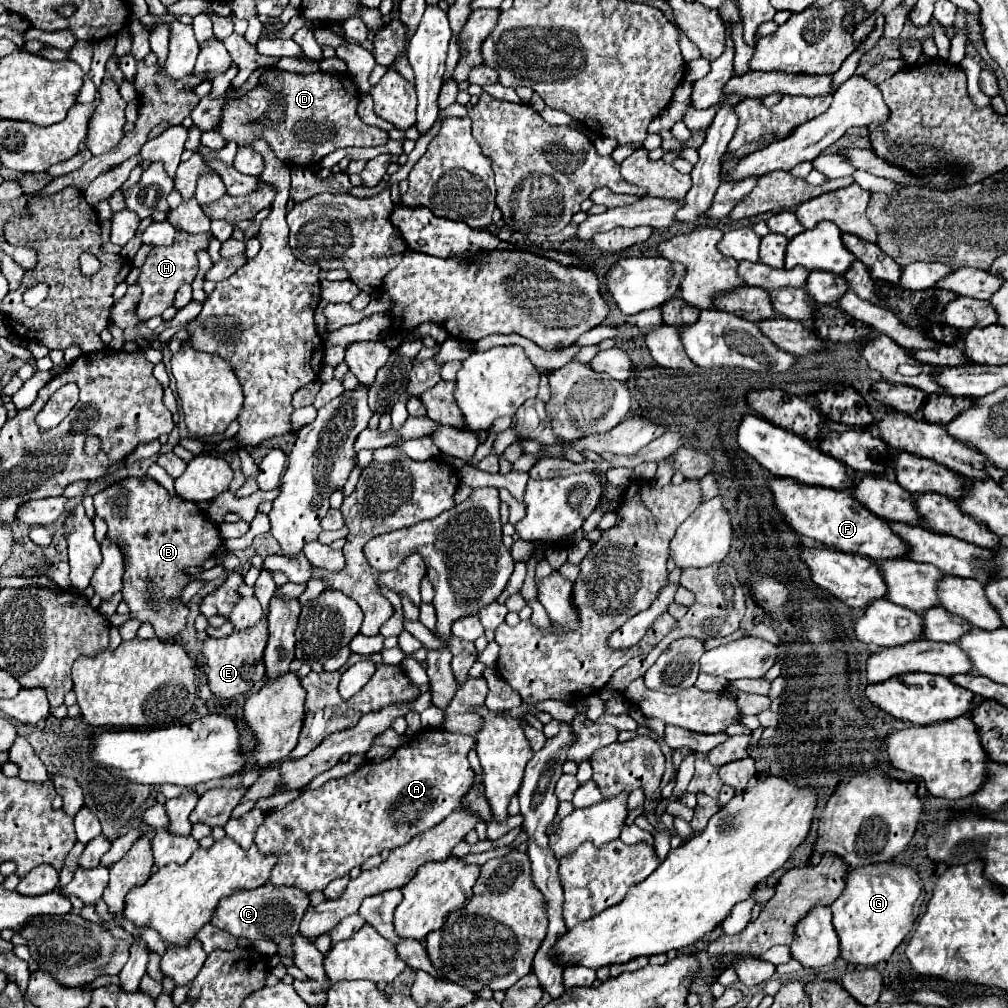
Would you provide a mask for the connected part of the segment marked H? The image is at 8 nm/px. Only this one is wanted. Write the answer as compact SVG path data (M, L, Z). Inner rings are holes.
M177 230L175 242L171 246L153 248L149 252L143 266L139 268L141 274L139 274L139 280L137 280L137 286L141 286L141 290L143 290L141 300L139 300L137 308L135 308L135 314L139 318L139 326L143 326L153 316L161 316L165 308L173 306L173 298L175 298L175 292L179 290L179 286L181 284L191 284L195 274L197 274L197 252L207 250L207 246L209 246L209 242L213 238L215 236L211 232L189 234L185 230Z

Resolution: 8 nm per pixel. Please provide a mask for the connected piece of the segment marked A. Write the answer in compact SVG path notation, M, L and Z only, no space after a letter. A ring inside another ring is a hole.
M423 730L415 738L401 746L397 754L383 762L367 760L355 772L325 782L317 790L305 790L297 800L289 802L279 812L269 812L265 822L257 828L255 844L261 854L277 856L277 864L271 870L271 882L275 886L295 886L311 894L325 890L325 886L341 876L347 876L351 868L361 866L367 858L407 844L413 836L433 828L453 810L461 806L461 798L475 782L475 772L469 766L467 752L475 744L475 738L467 734L451 734L445 730Z

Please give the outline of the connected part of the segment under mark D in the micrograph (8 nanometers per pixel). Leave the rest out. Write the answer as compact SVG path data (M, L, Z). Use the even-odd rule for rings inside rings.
M265 70L259 86L245 98L229 102L221 110L217 132L225 140L237 140L241 146L253 138L265 138L277 158L287 166L315 166L323 156L345 146L383 146L389 134L365 124L357 114L357 88L347 74L295 74L283 70Z

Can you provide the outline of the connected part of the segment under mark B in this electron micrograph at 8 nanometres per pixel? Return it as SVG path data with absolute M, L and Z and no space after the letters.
M125 478L121 482L115 482L107 490L95 494L93 498L95 498L97 516L103 518L109 526L107 538L117 542L123 552L123 562L125 562L123 602L129 606L129 616L137 618L141 624L149 622L157 638L171 640L173 636L185 630L189 616L189 608L179 598L183 588L191 582L191 574L187 574L185 568L189 568L189 564L203 564L223 546L223 538L217 524L213 524L205 516L205 512L197 508L195 502L171 496L161 484L157 484L151 478Z

